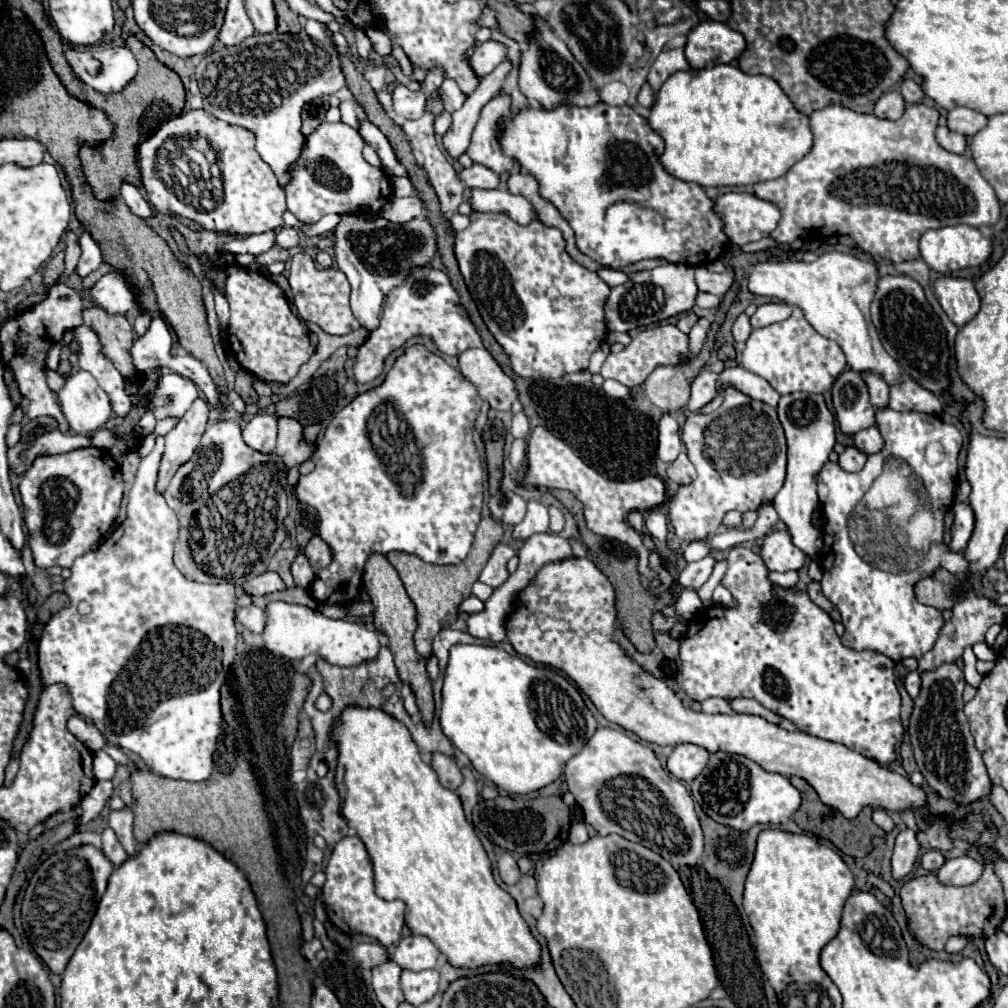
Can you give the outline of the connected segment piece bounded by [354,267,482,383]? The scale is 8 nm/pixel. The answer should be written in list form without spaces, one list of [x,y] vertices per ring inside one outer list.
[[[416,269],[416,273],[408,275],[408,281],[396,289],[392,289],[382,305],[382,317],[380,325],[370,331],[364,345],[358,349],[354,375],[356,381],[368,383],[376,379],[382,371],[384,357],[392,353],[394,349],[402,347],[406,339],[414,335],[426,335],[432,337],[438,351],[444,355],[458,355],[470,347],[482,347],[482,339],[470,321],[464,305],[460,303],[460,297],[456,289],[450,285],[450,279],[446,273],[438,269]]]

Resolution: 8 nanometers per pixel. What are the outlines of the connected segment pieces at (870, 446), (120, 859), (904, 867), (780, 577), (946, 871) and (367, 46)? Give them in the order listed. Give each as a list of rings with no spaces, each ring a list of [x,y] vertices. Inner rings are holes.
[[[872,425],[872,427],[866,427],[866,429],[862,429],[862,431],[858,431],[858,433],[854,435],[854,445],[856,445],[860,451],[864,451],[866,455],[870,455],[870,453],[880,451],[882,445],[884,445],[884,441],[882,441],[882,435],[880,435],[878,427]]]
[[[110,827],[104,829],[104,833],[102,833],[102,851],[104,851],[104,855],[106,855],[114,865],[120,865],[120,863],[124,863],[124,861],[128,859],[124,847],[120,845],[120,841],[116,839],[116,833],[114,833]]]
[[[912,829],[900,831],[892,855],[892,877],[896,881],[902,881],[912,871],[918,853],[920,853],[920,845],[916,841],[916,833]]]
[[[786,571],[786,573],[770,573],[770,581],[774,585],[784,585],[784,587],[794,587],[798,581],[798,571]]]
[[[962,855],[954,859],[946,859],[946,863],[938,871],[938,879],[944,881],[944,885],[970,885],[976,881],[982,873],[982,863]]]
[[[346,18],[344,24],[353,30],[356,38],[356,46],[359,57],[366,63],[369,63],[369,53],[371,50],[371,42],[365,31],[354,29],[349,19]]]

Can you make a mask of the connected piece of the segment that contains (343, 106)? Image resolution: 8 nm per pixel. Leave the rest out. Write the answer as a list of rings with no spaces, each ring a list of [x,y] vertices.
[[[344,101],[340,103],[340,111],[342,111],[342,121],[354,129],[360,127],[360,111],[352,101]]]

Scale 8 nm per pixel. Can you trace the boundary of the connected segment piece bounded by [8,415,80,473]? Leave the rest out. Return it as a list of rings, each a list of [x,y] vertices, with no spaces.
[[[44,415],[22,425],[22,439],[16,447],[8,449],[8,461],[16,473],[24,473],[40,453],[56,455],[74,449],[80,449],[80,435],[60,433],[58,421]]]

